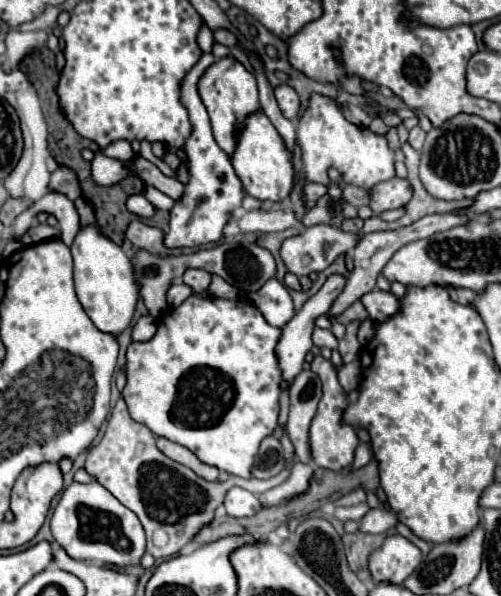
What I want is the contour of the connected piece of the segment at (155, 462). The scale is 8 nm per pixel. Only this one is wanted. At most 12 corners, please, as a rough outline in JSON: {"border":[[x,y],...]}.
{"border":[[117,400],[85,470],[139,516],[153,558],[209,526],[229,488],[167,458]]}

